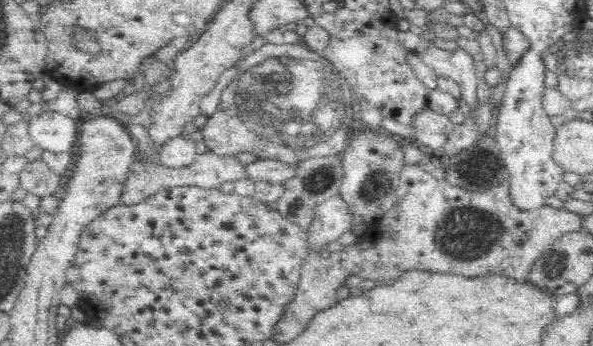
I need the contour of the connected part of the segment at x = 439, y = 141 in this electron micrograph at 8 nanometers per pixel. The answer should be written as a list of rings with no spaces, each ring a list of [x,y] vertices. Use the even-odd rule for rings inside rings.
[[[428,107],[415,115],[414,141],[436,155],[453,133],[455,125],[448,116]]]

